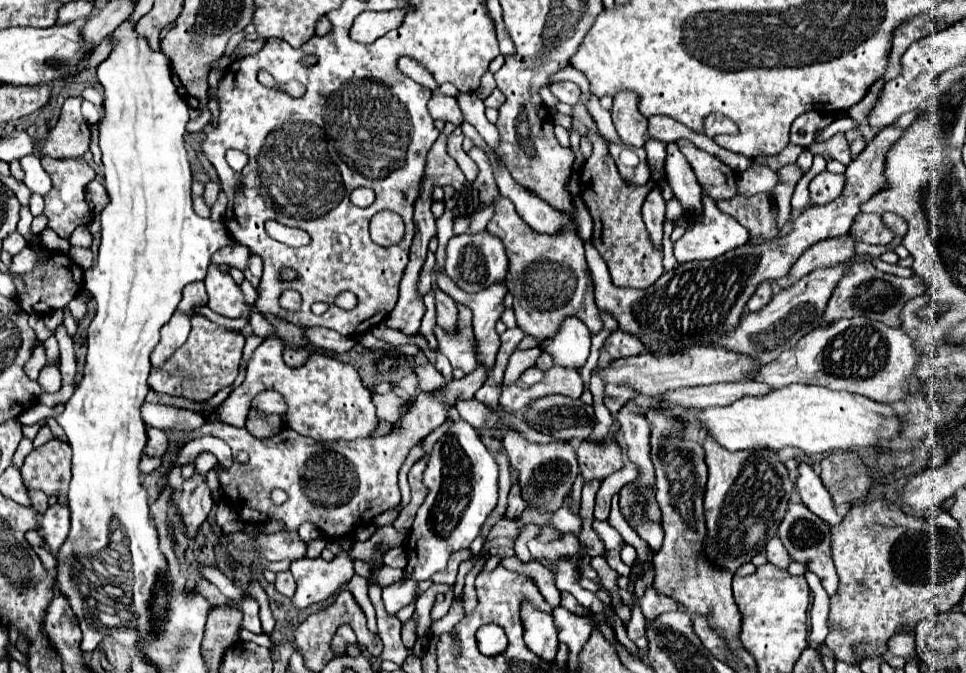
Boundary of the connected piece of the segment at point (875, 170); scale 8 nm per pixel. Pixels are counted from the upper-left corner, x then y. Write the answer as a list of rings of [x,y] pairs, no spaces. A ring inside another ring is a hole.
[[[895,127],[881,129],[865,145],[859,157],[855,157],[849,163],[845,171],[847,181],[843,193],[827,205],[807,207],[805,213],[793,221],[793,229],[789,233],[773,241],[763,243],[749,241],[713,261],[683,263],[663,273],[649,289],[615,287],[611,283],[611,275],[603,257],[587,241],[585,255],[595,283],[595,303],[599,305],[599,309],[603,309],[605,313],[613,315],[619,321],[619,329],[639,337],[639,341],[647,345],[647,351],[655,355],[675,353],[677,349],[687,349],[691,345],[711,345],[711,341],[715,341],[715,337],[721,337],[723,331],[727,333],[727,329],[735,329],[735,325],[739,325],[739,317],[743,315],[743,309],[751,299],[751,293],[755,293],[755,289],[763,281],[777,281],[779,277],[787,277],[793,263],[805,249],[809,249],[821,239],[837,237],[849,231],[855,215],[859,213],[859,203],[867,201],[875,191],[887,187],[883,177],[885,155],[901,133],[903,131]]]

